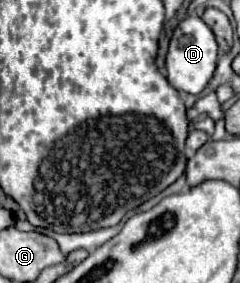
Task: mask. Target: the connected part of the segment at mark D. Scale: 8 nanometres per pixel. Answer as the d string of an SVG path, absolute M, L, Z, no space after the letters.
M187 16L185 20L179 22L171 36L167 52L167 80L173 88L189 92L189 94L199 94L207 82L211 80L215 66L217 66L217 40L211 34L211 28L199 18L199 16Z

